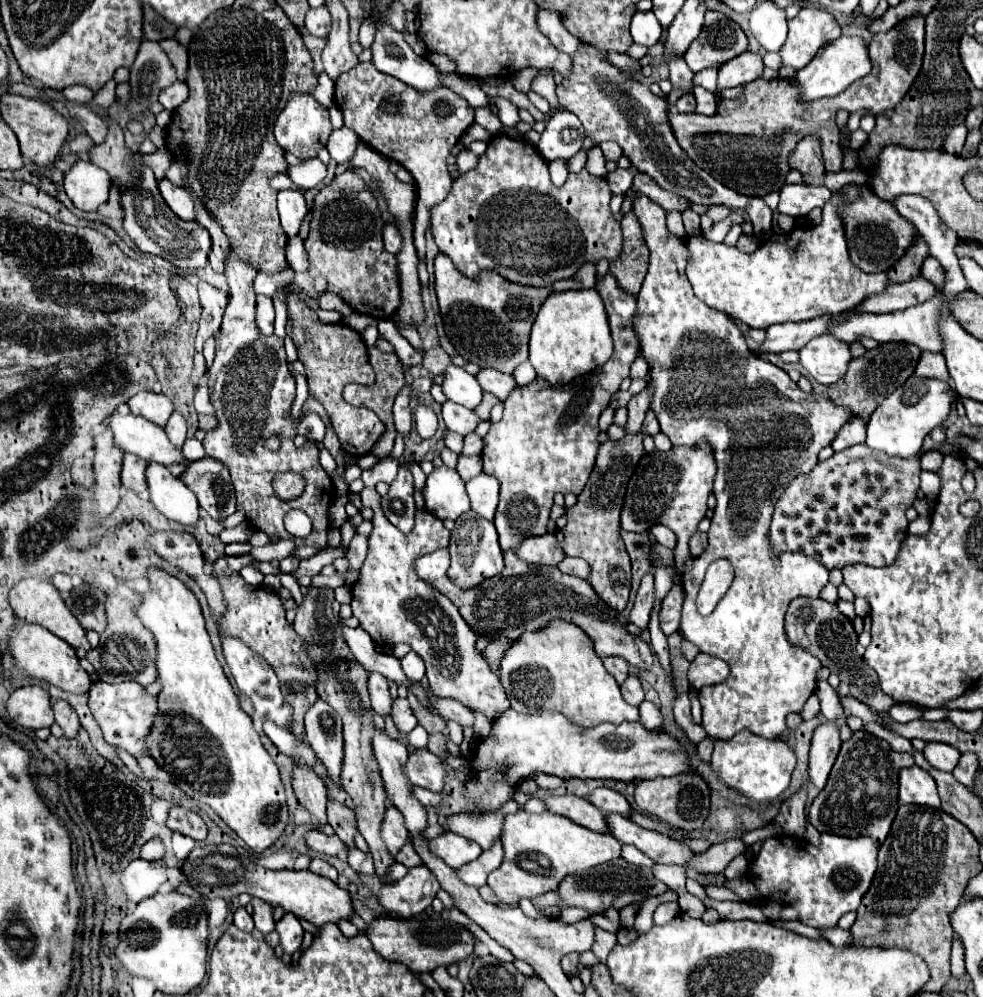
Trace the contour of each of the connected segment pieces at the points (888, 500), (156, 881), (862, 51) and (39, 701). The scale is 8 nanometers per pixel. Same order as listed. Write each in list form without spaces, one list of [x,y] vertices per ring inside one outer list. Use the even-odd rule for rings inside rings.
[[[857,444],[847,450],[835,452],[829,460],[819,462],[809,474],[797,476],[775,504],[771,522],[773,552],[803,552],[805,556],[823,562],[829,570],[835,566],[843,568],[849,562],[861,562],[879,568],[891,564],[901,548],[899,540],[903,542],[907,536],[909,520],[905,518],[905,510],[917,500],[919,474],[919,456],[885,456],[881,452],[873,452],[867,444]]]
[[[133,860],[121,874],[125,894],[131,902],[141,902],[153,896],[167,882],[167,866],[163,860]]]
[[[839,36],[837,40],[829,42],[825,48],[821,48],[821,52],[817,52],[817,56],[797,72],[797,82],[803,88],[803,102],[815,102],[819,98],[825,96],[837,96],[841,94],[849,84],[853,84],[855,80],[867,76],[871,72],[871,58],[869,58],[869,50],[867,44],[863,42],[861,36]]]
[[[41,686],[17,688],[7,702],[7,712],[15,724],[31,730],[49,728],[55,722],[49,692]]]

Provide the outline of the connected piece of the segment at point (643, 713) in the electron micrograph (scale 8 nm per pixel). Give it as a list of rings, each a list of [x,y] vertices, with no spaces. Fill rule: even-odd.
[[[643,702],[639,706],[639,722],[647,730],[655,730],[655,728],[663,726],[663,714],[661,714],[661,710],[653,702]]]

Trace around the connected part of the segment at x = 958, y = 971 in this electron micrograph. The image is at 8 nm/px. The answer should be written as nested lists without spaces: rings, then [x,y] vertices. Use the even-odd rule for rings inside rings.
[[[957,934],[953,936],[953,952],[951,952],[951,972],[953,976],[961,978],[965,974],[965,954],[961,948],[961,940],[957,940]]]

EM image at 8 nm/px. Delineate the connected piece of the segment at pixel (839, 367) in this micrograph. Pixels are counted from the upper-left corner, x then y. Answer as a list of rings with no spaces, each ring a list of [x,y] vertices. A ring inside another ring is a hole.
[[[829,334],[811,340],[805,348],[799,350],[799,354],[801,366],[825,386],[841,380],[841,376],[845,376],[849,368],[849,360],[853,358],[849,344]]]

